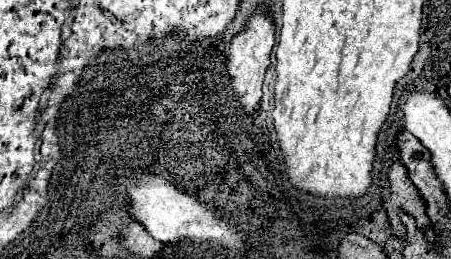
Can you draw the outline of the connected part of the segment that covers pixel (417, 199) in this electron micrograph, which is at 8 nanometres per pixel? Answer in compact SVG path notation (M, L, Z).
M396 161L396 163L390 167L388 179L390 179L392 195L390 195L390 199L384 203L384 207L386 207L386 211L388 211L390 229L394 231L396 239L404 241L404 239L406 239L406 229L404 229L404 223L400 221L400 217L398 217L398 211L406 211L408 215L412 215L417 226L422 229L430 226L431 221L426 214L426 203L424 199L420 197L420 191L414 187L414 183L412 183L410 177L408 177L406 167L404 167L400 161Z

